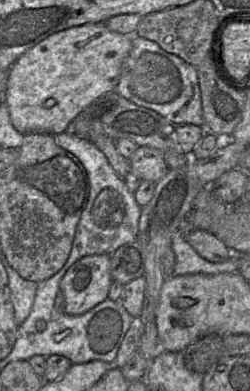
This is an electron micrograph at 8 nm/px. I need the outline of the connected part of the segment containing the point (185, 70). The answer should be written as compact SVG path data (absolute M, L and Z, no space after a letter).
M136 31L113 92L138 106L157 112L175 126L193 124L205 127L196 67L166 52L157 43L136 35Z

